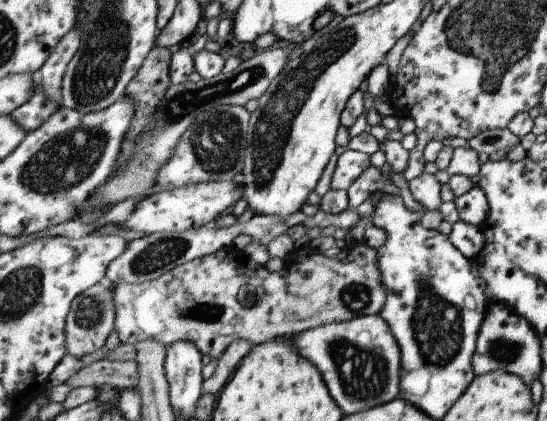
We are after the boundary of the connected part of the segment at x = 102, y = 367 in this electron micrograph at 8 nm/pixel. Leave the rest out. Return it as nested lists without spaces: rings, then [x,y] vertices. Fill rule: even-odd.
[[[100,359],[87,365],[67,381],[72,389],[111,385],[121,390],[138,387],[139,368],[135,360]]]

